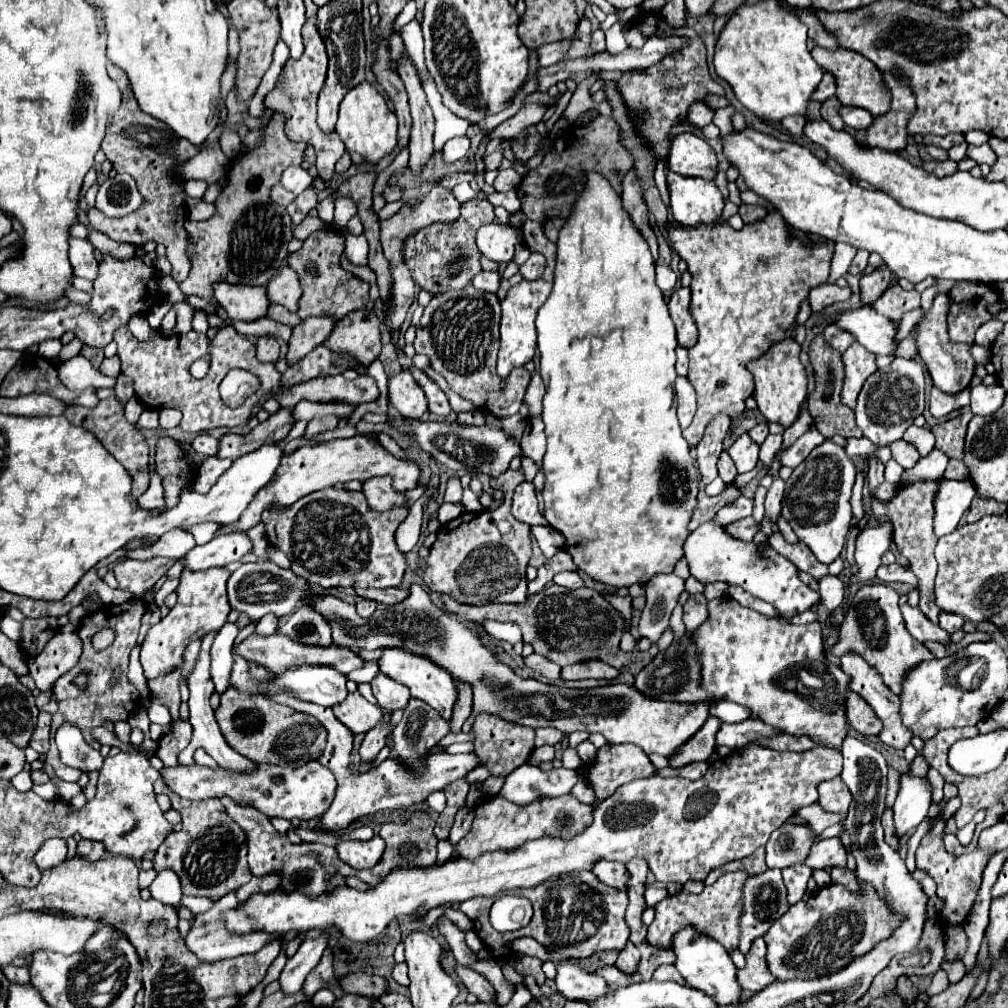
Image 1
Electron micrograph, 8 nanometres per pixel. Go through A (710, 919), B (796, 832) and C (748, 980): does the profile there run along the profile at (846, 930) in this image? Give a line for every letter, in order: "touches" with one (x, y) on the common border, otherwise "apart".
A: apart
B: apart
C: touches (765, 959)

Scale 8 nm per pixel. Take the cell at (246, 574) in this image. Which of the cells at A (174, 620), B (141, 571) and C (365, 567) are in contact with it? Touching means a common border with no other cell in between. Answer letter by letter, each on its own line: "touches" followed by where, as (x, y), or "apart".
A: touches (226, 593)
B: apart
C: touches (300, 575)

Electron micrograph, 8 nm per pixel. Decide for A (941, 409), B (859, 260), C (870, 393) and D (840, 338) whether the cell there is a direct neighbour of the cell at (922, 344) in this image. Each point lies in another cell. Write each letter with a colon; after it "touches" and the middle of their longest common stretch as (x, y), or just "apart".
A: touches (947, 392)
B: apart
C: touches (920, 361)
D: apart

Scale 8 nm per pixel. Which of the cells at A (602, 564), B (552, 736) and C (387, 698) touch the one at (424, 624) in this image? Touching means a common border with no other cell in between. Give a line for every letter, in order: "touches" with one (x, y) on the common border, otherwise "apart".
A: apart
B: touches (551, 726)
C: apart

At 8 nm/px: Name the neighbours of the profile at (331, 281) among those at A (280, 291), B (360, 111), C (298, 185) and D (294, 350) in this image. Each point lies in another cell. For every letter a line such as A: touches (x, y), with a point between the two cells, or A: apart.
A: touches (299, 285)
B: apart
C: apart
D: touches (326, 316)

